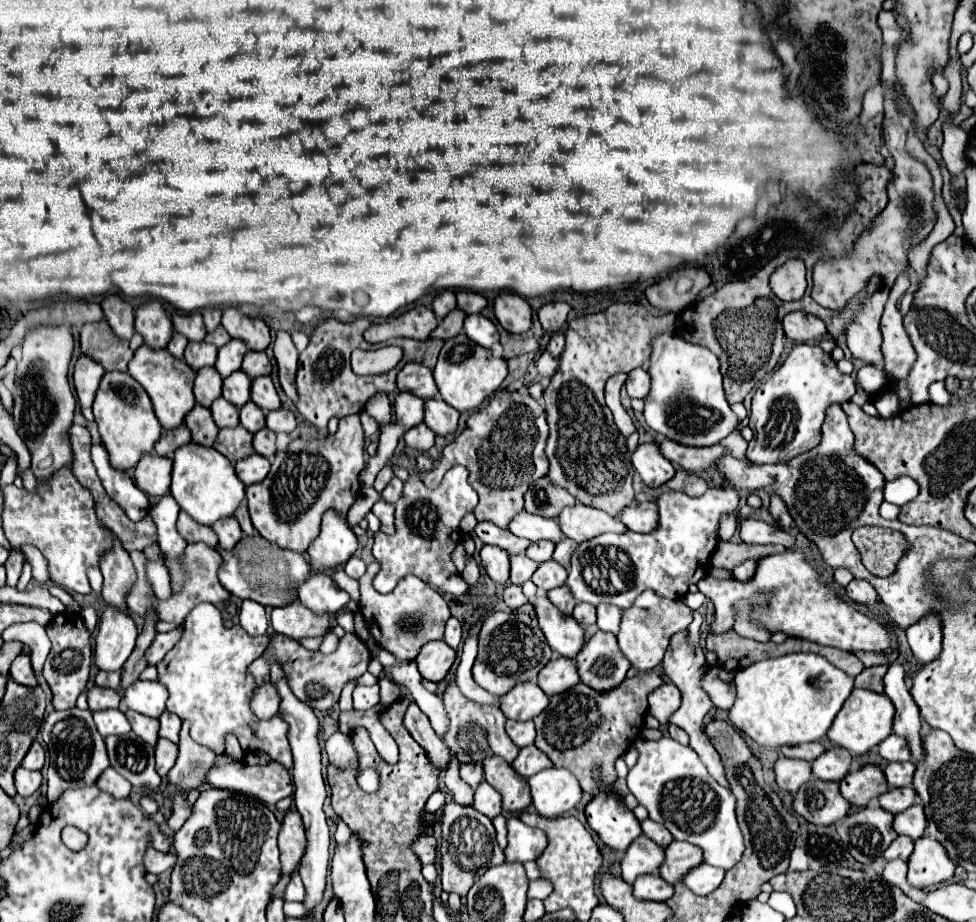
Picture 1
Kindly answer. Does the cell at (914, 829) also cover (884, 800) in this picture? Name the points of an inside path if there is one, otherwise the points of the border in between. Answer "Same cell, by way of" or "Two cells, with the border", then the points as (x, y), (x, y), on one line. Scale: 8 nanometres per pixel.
Two cells, with the border (895, 816), (898, 815), (898, 813), (903, 813), (904, 811), (906, 811), (906, 809), (912, 808), (915, 805), (915, 800), (918, 797)

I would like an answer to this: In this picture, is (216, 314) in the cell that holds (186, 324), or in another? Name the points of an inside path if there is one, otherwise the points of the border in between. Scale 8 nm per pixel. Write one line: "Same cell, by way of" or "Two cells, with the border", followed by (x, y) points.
Two cells, with the border (200, 311), (207, 332)

